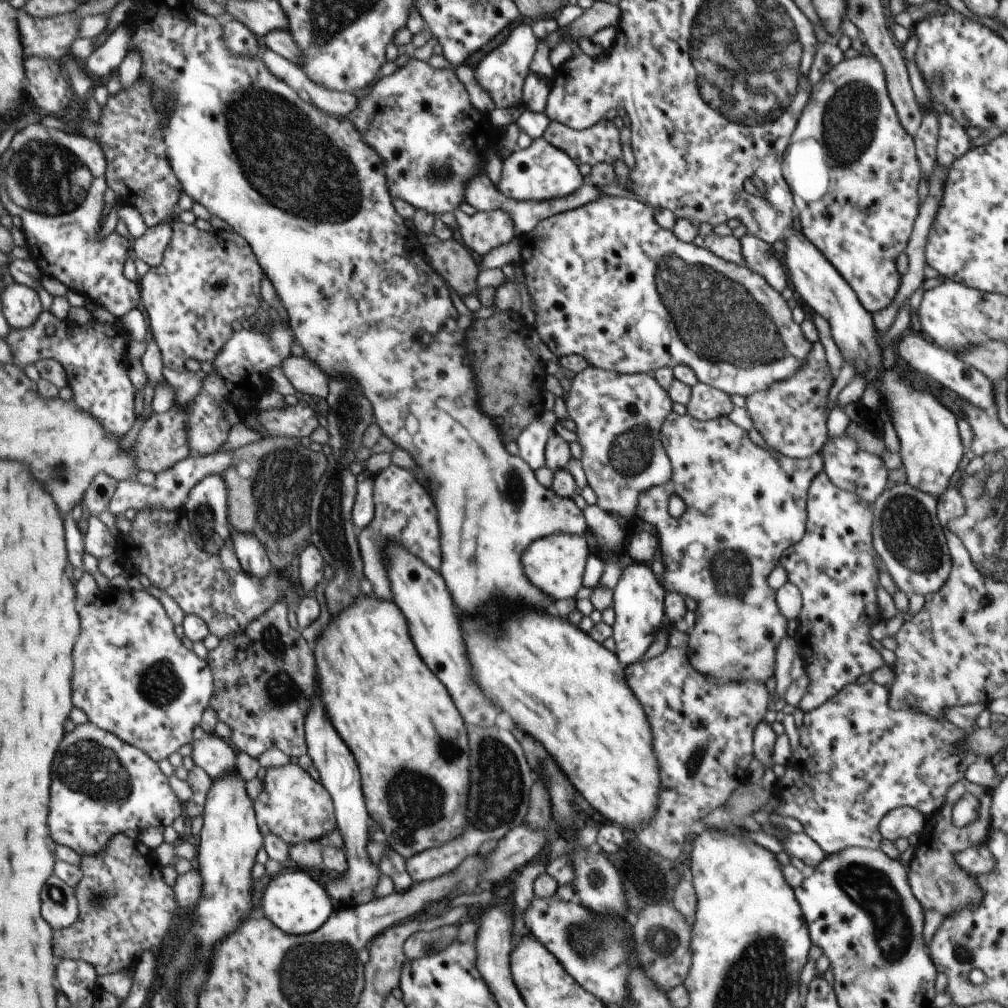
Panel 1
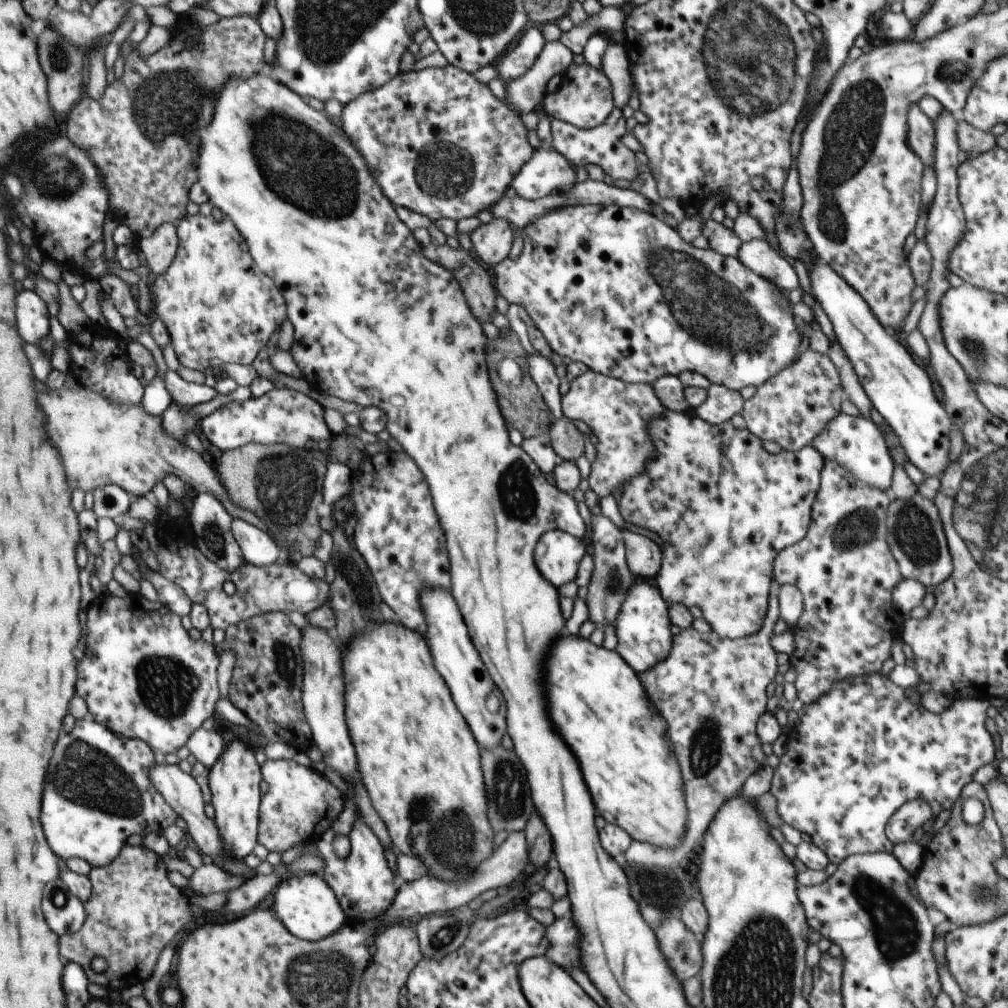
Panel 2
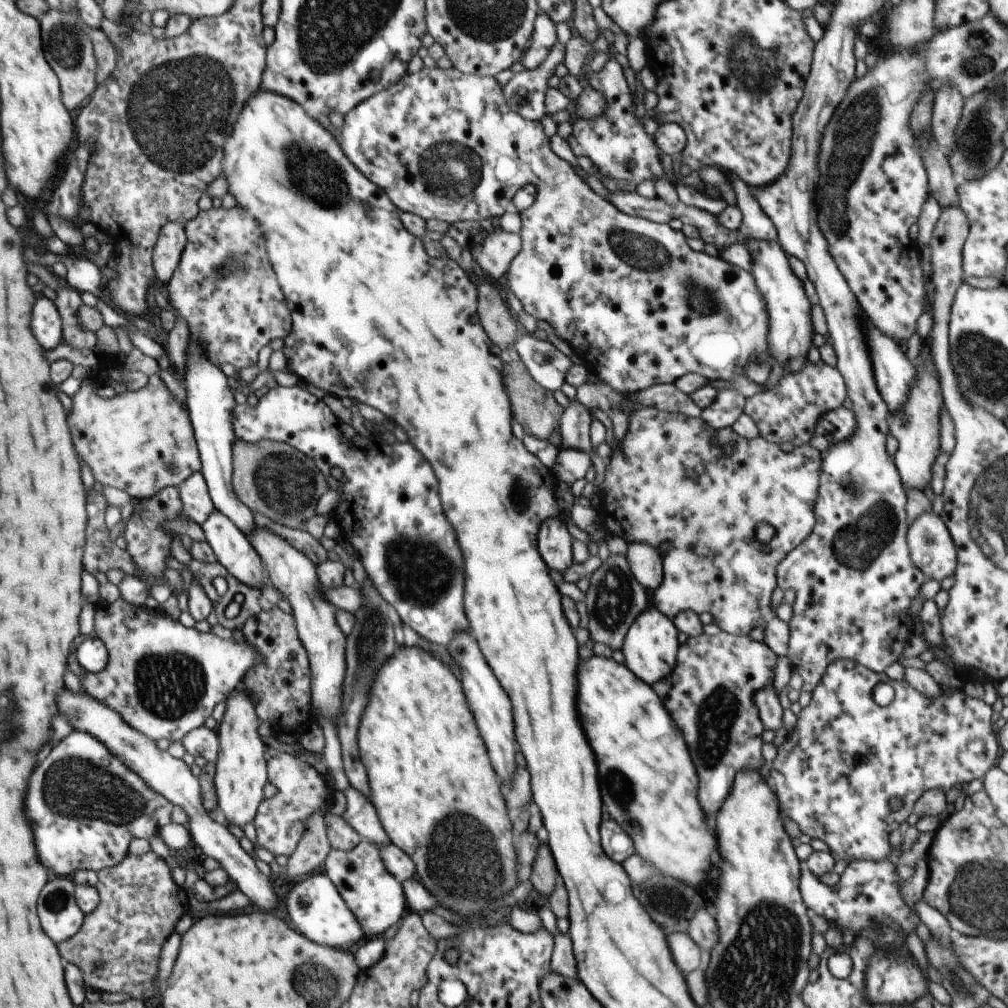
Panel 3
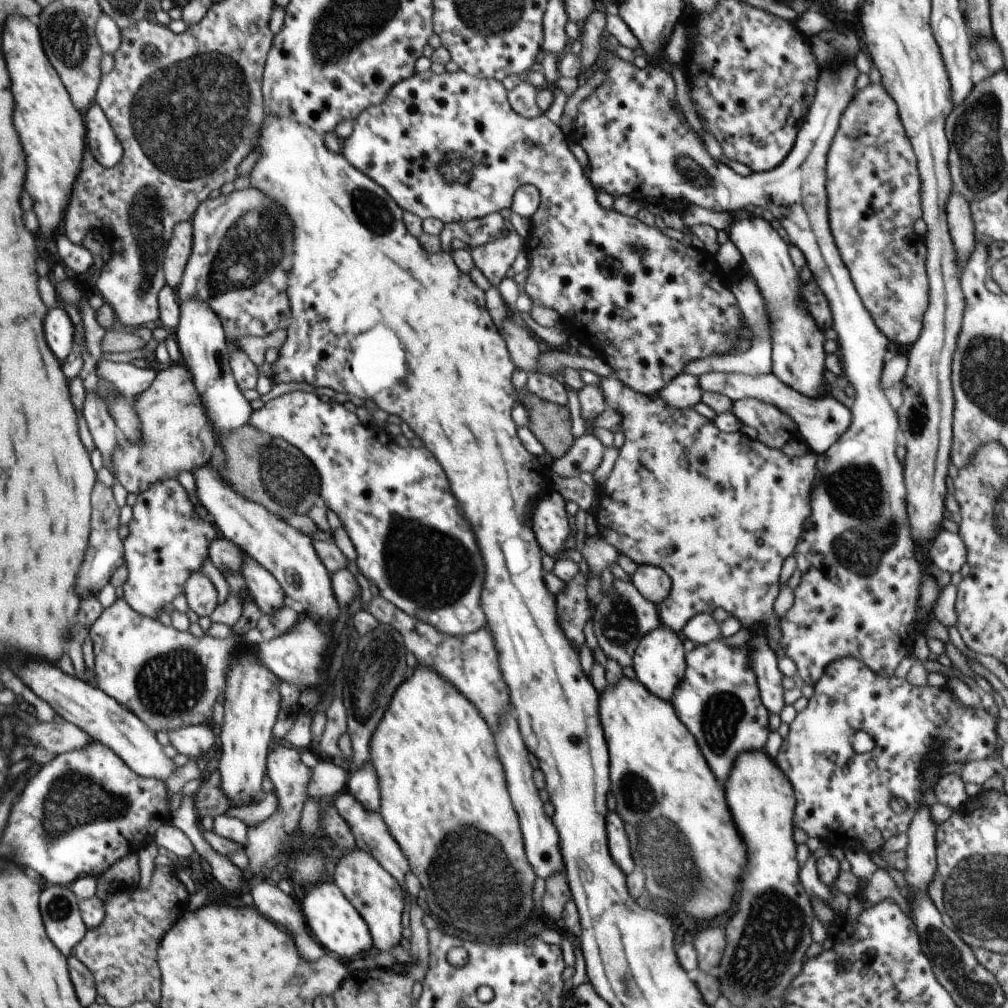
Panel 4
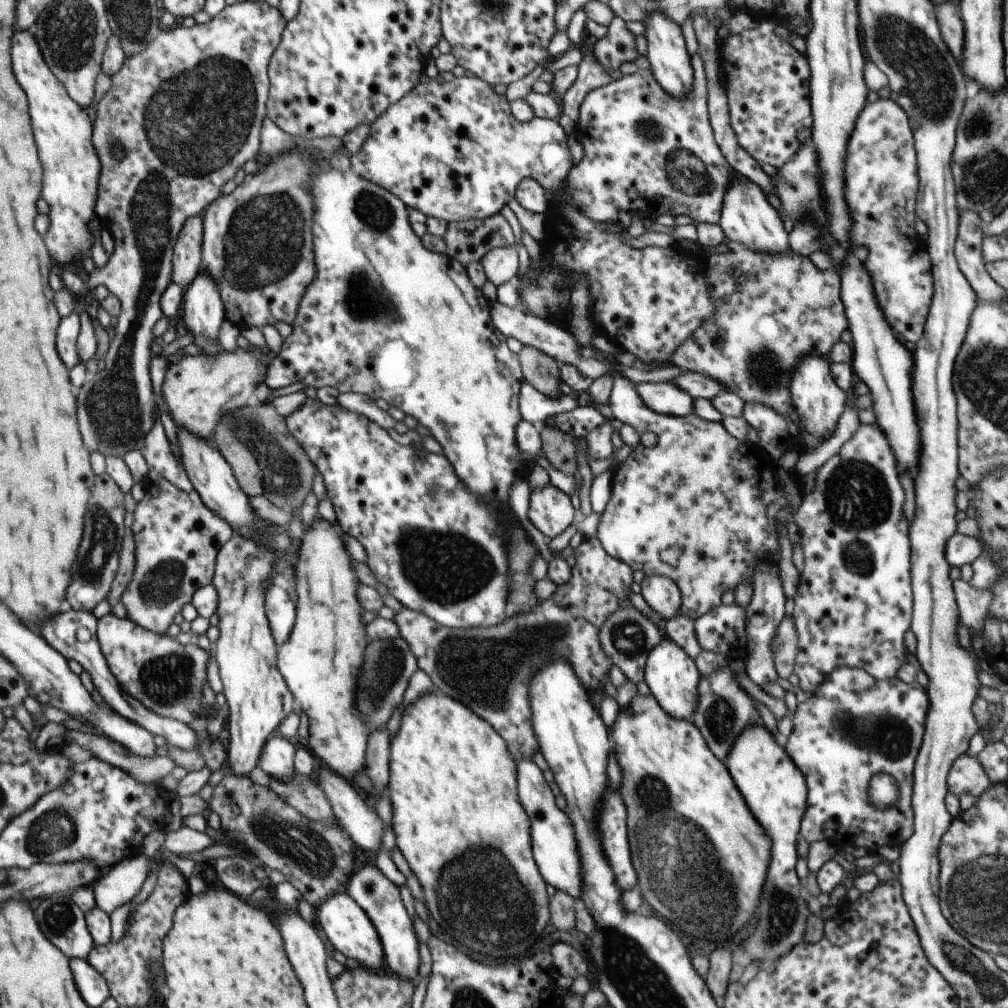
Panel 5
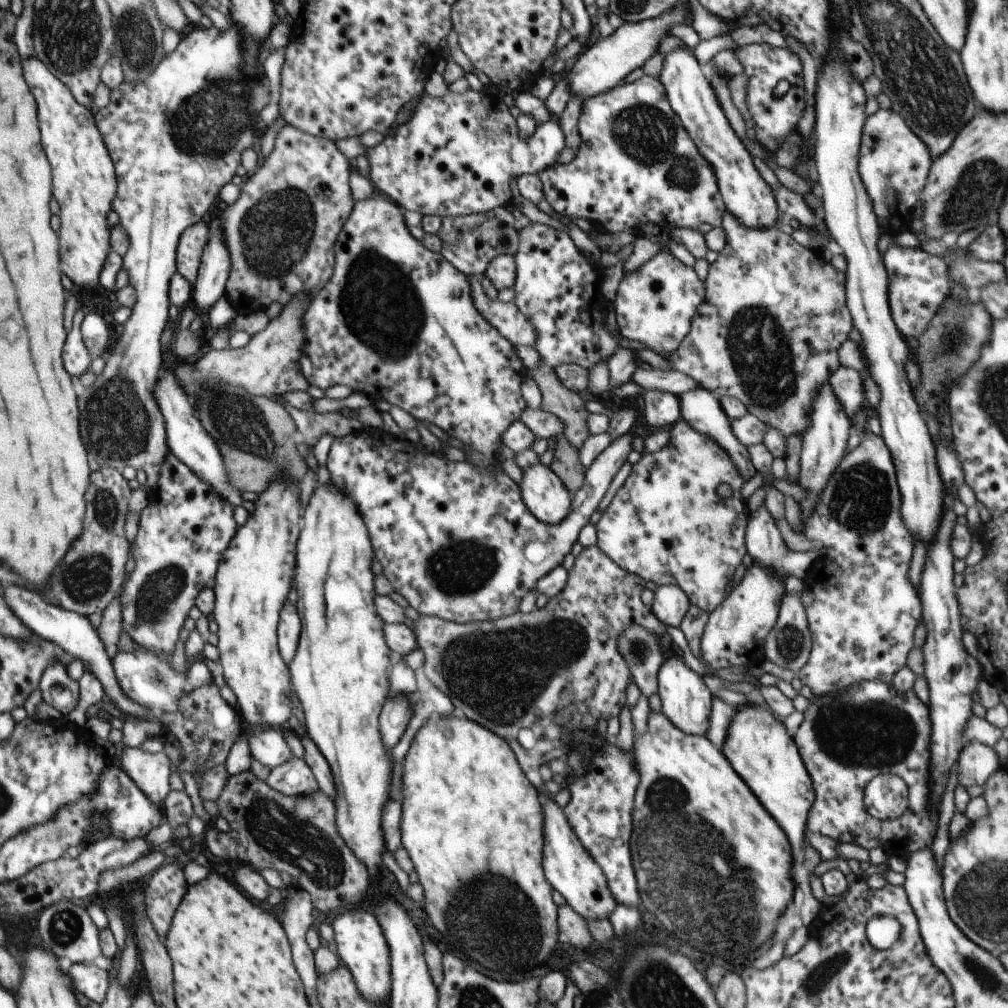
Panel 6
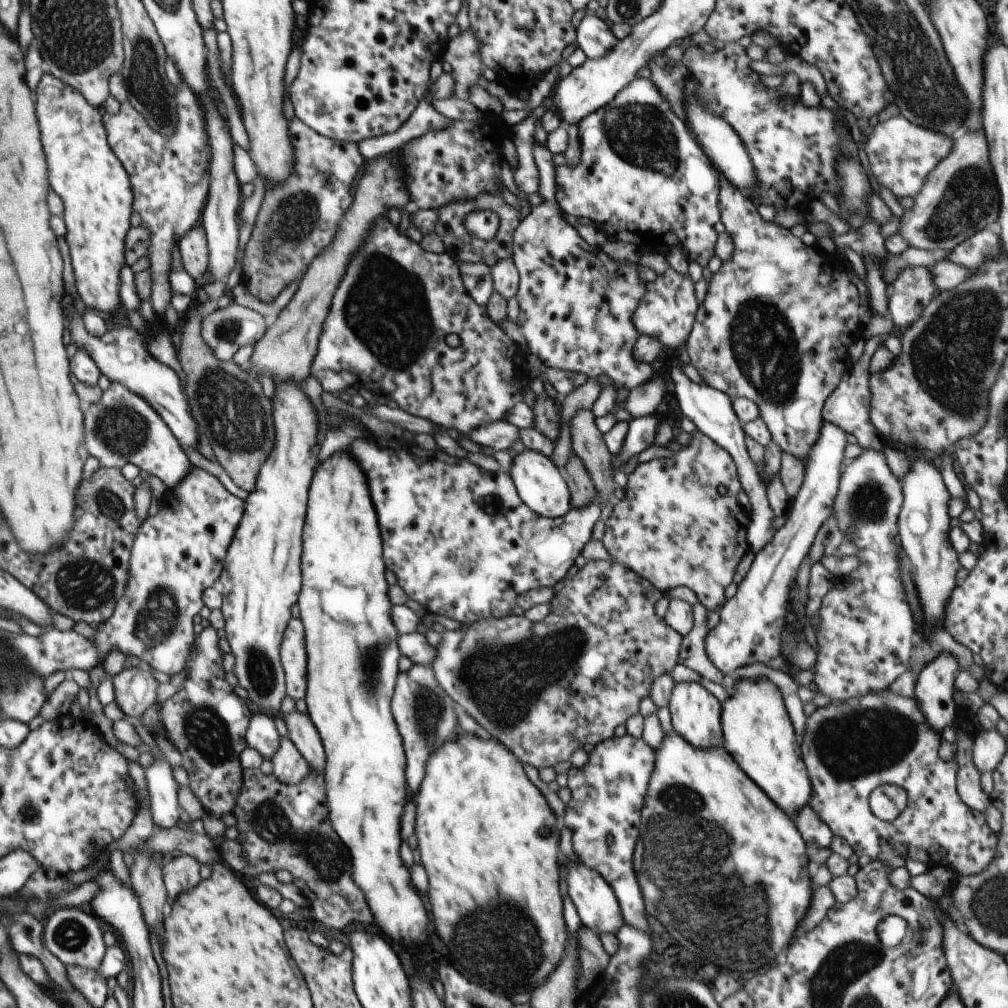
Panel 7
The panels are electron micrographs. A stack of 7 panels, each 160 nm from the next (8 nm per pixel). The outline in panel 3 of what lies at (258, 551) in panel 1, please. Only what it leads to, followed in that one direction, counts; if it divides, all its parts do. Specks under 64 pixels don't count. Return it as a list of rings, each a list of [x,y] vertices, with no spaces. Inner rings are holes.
[[[190,339],[185,352],[185,374],[182,385],[186,390],[185,405],[189,410],[199,448],[201,473],[207,482],[210,498],[216,511],[227,516],[248,538],[253,531],[254,512],[248,508],[235,493],[233,477],[233,444],[236,435],[233,429],[233,408],[236,406],[234,393],[228,386],[228,377],[217,364],[207,356],[204,345]]]

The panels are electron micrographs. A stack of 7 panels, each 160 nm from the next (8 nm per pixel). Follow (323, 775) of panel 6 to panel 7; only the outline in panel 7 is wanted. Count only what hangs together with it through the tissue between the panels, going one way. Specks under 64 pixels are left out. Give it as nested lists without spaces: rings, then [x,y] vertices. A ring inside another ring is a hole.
[[[295,708],[292,712],[283,714],[282,718],[287,724],[288,737],[309,762],[312,771],[323,773],[326,764],[325,750],[318,729],[310,720],[309,714]]]

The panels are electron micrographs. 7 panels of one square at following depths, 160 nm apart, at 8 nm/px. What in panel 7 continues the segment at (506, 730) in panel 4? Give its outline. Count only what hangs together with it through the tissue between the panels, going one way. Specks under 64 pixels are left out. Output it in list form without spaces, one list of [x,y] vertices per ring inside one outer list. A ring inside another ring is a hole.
[[[580,861],[580,864],[570,863],[570,871],[568,872],[568,894],[577,908],[582,926],[592,929],[597,935],[610,933],[615,935],[619,928],[625,924],[622,911],[612,890],[612,887],[598,874],[595,870],[587,867]]]

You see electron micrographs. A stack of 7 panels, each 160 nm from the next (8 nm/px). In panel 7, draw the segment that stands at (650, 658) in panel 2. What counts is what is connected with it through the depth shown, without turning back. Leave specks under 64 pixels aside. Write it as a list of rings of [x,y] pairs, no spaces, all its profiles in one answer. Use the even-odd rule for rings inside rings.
[[[675,682],[668,708],[671,712],[673,730],[682,738],[685,738],[686,742],[699,749],[709,749],[710,747],[724,748],[722,743],[721,703],[700,683]]]

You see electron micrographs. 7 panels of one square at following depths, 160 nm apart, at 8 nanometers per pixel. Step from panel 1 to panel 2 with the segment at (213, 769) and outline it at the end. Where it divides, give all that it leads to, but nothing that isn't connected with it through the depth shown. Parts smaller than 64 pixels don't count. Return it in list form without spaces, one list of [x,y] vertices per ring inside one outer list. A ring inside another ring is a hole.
[[[201,727],[190,736],[186,746],[197,762],[210,770],[226,750],[227,744],[215,730],[205,730]]]

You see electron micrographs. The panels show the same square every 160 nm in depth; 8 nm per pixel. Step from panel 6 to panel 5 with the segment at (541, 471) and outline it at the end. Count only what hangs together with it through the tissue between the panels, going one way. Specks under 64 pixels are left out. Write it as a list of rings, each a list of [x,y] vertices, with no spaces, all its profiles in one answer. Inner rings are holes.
[[[551,483],[544,488],[531,490],[528,517],[547,541],[558,544],[558,535],[573,524],[571,498]]]

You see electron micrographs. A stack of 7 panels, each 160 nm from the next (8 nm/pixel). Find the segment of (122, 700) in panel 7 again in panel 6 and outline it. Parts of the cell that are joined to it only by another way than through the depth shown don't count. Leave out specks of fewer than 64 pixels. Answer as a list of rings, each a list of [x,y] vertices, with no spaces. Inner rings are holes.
[[[140,646],[132,653],[119,651],[112,660],[118,686],[121,686],[125,696],[153,712],[156,717],[160,717],[161,713],[174,712],[178,708],[179,698],[186,692],[184,685],[187,673],[180,674],[172,670],[171,661],[159,659],[154,652]]]

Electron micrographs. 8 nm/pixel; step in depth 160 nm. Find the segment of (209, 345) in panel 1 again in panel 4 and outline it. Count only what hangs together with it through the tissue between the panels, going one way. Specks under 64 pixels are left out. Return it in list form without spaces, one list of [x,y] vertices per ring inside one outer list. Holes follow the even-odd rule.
[[[250,185],[228,195],[206,199],[198,205],[190,221],[193,226],[193,247],[181,283],[176,288],[178,299],[198,299],[214,309],[225,330],[230,354],[238,349],[237,341],[244,335],[263,337],[278,328],[287,329],[292,320],[287,280],[293,265],[294,250],[292,222],[286,210],[282,210],[282,206],[278,206],[272,197],[268,198],[259,188]]]

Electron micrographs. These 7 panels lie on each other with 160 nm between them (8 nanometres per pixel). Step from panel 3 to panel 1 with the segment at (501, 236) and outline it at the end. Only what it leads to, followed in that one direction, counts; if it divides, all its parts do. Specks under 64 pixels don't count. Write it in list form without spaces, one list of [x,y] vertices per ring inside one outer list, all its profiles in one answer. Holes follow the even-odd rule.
[[[456,209],[453,213],[464,244],[482,257],[493,248],[508,244],[515,238],[514,223],[506,211],[478,211],[474,216],[469,216]]]

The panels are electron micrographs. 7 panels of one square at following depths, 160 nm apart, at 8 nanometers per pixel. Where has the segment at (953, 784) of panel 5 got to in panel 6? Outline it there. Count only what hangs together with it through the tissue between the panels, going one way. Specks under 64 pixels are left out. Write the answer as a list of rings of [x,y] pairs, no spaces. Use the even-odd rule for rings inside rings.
[[[970,741],[962,748],[958,764],[958,781],[966,788],[984,785],[988,777],[1004,765],[994,747],[978,741]]]

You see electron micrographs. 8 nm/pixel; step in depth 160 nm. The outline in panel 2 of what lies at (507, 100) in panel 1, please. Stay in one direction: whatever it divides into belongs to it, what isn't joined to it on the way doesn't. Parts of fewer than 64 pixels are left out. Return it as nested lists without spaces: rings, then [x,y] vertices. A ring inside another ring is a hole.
[[[529,25],[525,31],[518,40],[516,48],[504,55],[494,66],[498,71],[497,77],[502,81],[504,88],[508,86],[508,82],[522,78],[532,68],[546,44],[540,26]]]

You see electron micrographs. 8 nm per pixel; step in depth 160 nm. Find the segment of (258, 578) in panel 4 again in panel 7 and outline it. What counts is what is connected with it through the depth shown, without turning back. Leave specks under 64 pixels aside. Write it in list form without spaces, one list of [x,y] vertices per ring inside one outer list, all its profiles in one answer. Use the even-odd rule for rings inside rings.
[[[297,618],[288,621],[279,648],[287,695],[297,701],[307,693],[308,655],[305,643],[305,628]]]

